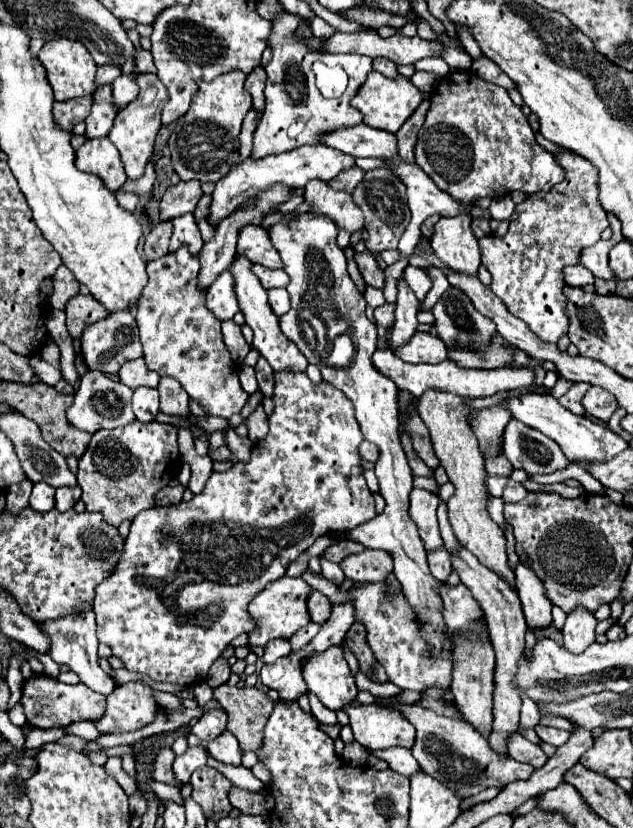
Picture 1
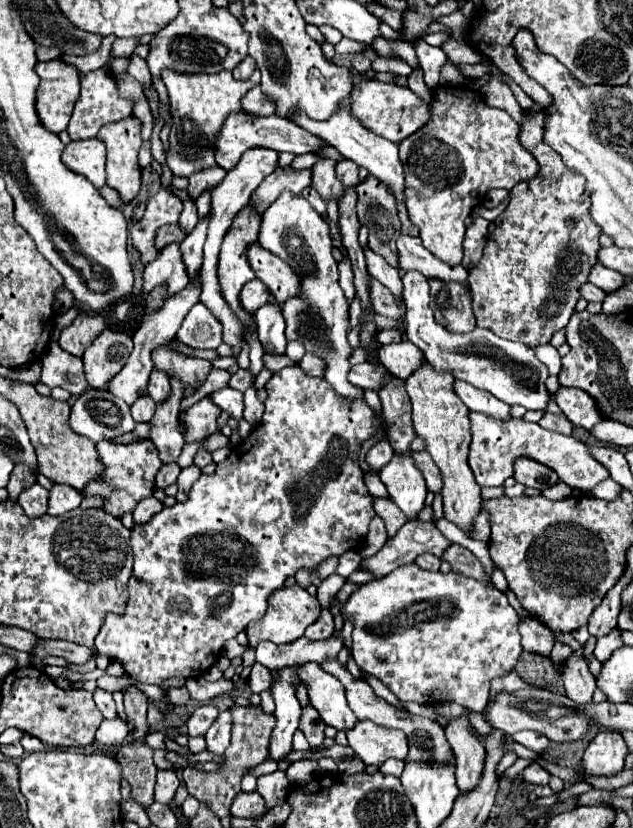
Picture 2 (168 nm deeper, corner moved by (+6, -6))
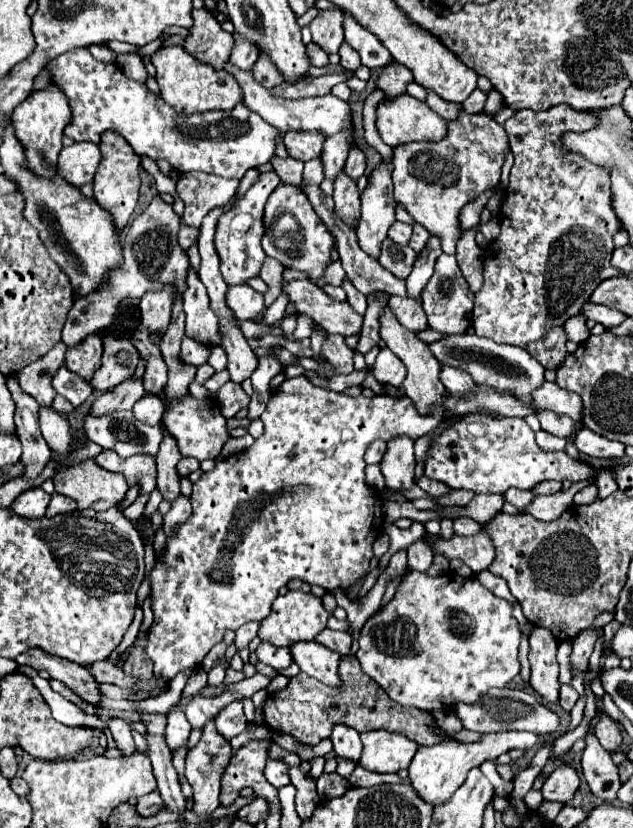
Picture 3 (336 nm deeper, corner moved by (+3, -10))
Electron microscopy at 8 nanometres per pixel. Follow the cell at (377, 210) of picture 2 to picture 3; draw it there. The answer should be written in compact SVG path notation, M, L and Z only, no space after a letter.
M389 237L381 245L379 263L399 279L405 279L411 273L415 259L417 259L417 253L411 247L397 245L395 241L389 241Z

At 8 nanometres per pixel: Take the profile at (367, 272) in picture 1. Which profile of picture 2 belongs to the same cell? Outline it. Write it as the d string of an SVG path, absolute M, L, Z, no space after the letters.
M370 281L370 299L378 315L386 315L390 319L402 319L406 315L404 301L392 295L380 281Z

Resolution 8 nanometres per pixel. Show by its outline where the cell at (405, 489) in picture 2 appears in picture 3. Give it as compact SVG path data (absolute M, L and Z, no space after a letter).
M397 437L387 443L387 453L381 461L381 471L387 489L393 493L405 493L415 485L415 453L413 439Z

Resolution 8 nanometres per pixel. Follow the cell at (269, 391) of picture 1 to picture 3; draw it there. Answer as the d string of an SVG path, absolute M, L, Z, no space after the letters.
M229 381L219 389L219 405L221 405L221 413L223 417L233 417L239 409L249 405L249 395L243 391L241 385Z

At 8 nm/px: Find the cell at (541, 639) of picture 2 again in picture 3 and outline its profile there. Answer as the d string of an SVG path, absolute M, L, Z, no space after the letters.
M533 627L529 633L529 661L531 661L531 685L533 689L555 703L559 699L559 665L557 665L557 639L549 629Z

